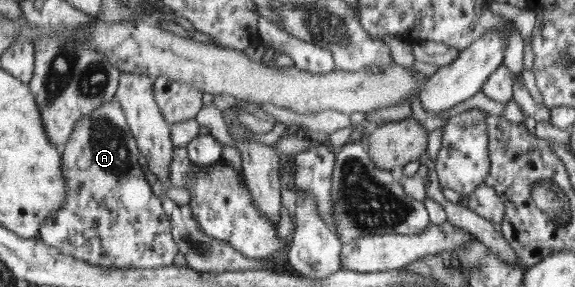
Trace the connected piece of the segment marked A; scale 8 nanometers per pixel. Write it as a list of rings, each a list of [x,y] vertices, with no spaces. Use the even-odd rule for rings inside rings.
[[[115,95],[76,123],[70,141],[62,148],[64,179],[68,183],[67,203],[60,206],[60,210],[51,211],[38,231],[46,245],[102,269],[159,268],[172,264],[179,252],[178,241],[171,232],[170,216],[162,208],[161,199],[154,197],[138,163],[139,143],[132,134]]]

